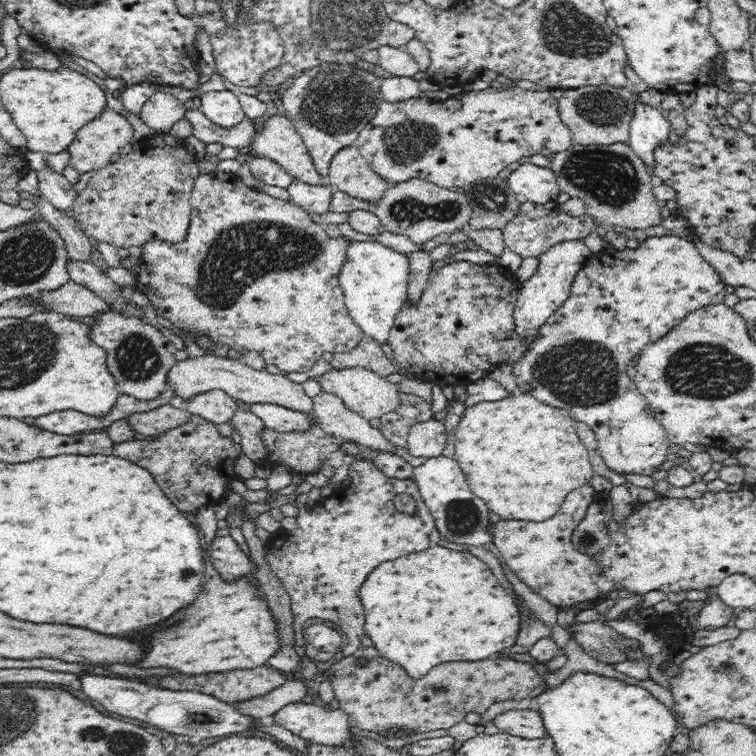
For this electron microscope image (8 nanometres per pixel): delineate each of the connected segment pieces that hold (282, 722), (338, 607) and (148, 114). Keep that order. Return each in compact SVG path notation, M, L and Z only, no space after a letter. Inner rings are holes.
M291 702L269 719L278 726L318 745L349 747L356 741L348 731L349 716L345 710L328 710L315 704Z
M358 460L349 466L350 484L343 486L332 498L324 500L320 506L303 511L305 505L294 503L301 513L297 518L297 528L285 531L283 528L272 534L267 542L267 558L272 572L280 578L284 588L292 600L292 612L294 612L294 636L298 643L304 642L302 624L310 618L333 622L346 634L346 646L339 651L340 655L356 652L362 644L362 636L366 636L364 630L364 608L358 590L362 588L366 576L374 572L376 566L380 566L386 560L400 558L402 554L426 550L430 541L430 532L436 526L436 521L420 491L412 478L392 478L378 468L376 463L370 460ZM398 494L410 494L417 503L417 515L408 515L399 512L394 507L394 498Z
M156 91L144 103L140 118L153 130L154 134L168 134L169 128L186 116L186 106L182 100L166 92Z

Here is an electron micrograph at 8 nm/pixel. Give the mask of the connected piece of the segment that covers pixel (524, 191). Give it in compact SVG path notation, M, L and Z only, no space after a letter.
M532 163L520 165L507 179L508 186L521 200L546 204L556 201L561 190L554 171Z

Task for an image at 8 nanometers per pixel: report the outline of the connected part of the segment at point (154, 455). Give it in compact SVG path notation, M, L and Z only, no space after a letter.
M192 416L188 424L156 436L157 441L136 439L115 444L112 454L146 468L180 510L194 512L199 506L214 507L222 501L223 490L229 490L226 484L233 478L238 480L233 462L238 453L242 453L241 445L234 446L229 438L220 437L215 425L202 417Z

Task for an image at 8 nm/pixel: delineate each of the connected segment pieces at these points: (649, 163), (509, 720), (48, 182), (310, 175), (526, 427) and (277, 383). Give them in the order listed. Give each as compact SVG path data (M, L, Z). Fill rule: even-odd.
M638 104L630 122L627 145L643 160L649 170L658 163L654 150L670 140L670 123L660 113L660 107Z
M532 709L506 711L498 715L493 722L500 732L520 738L536 739L549 736L542 715Z
M28 150L23 157L27 166L37 174L39 193L42 197L52 206L58 207L58 210L70 212L78 194L74 183L48 165L45 153Z
M276 115L270 117L266 123L262 122L258 128L258 134L252 140L251 150L255 156L264 156L276 161L298 181L314 186L330 185L326 177L318 174L318 169L314 165L314 159L312 159L310 151L306 148L293 122L286 115L282 117Z
M518 391L496 402L480 402L454 428L456 460L460 462L472 492L482 498L488 510L506 520L544 522L560 510L564 498L578 486L590 484L594 472L588 458L588 448L580 442L574 430L571 412L542 404L536 397Z
M206 354L197 358L178 361L168 372L168 386L174 388L176 395L185 400L201 392L220 389L236 401L242 400L248 404L274 404L304 414L311 413L315 406L314 401L302 389L300 383L293 382L280 373L271 374L264 369L252 369L248 365L241 364L238 361L238 356L232 354Z

